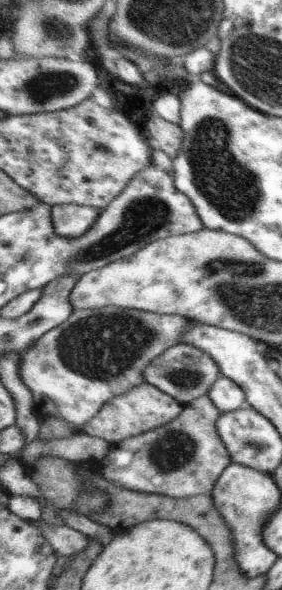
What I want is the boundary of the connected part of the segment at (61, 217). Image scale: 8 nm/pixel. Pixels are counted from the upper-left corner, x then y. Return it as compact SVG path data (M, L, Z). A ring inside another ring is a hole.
M59 204L53 207L53 226L59 236L74 240L88 232L102 209L79 204Z

